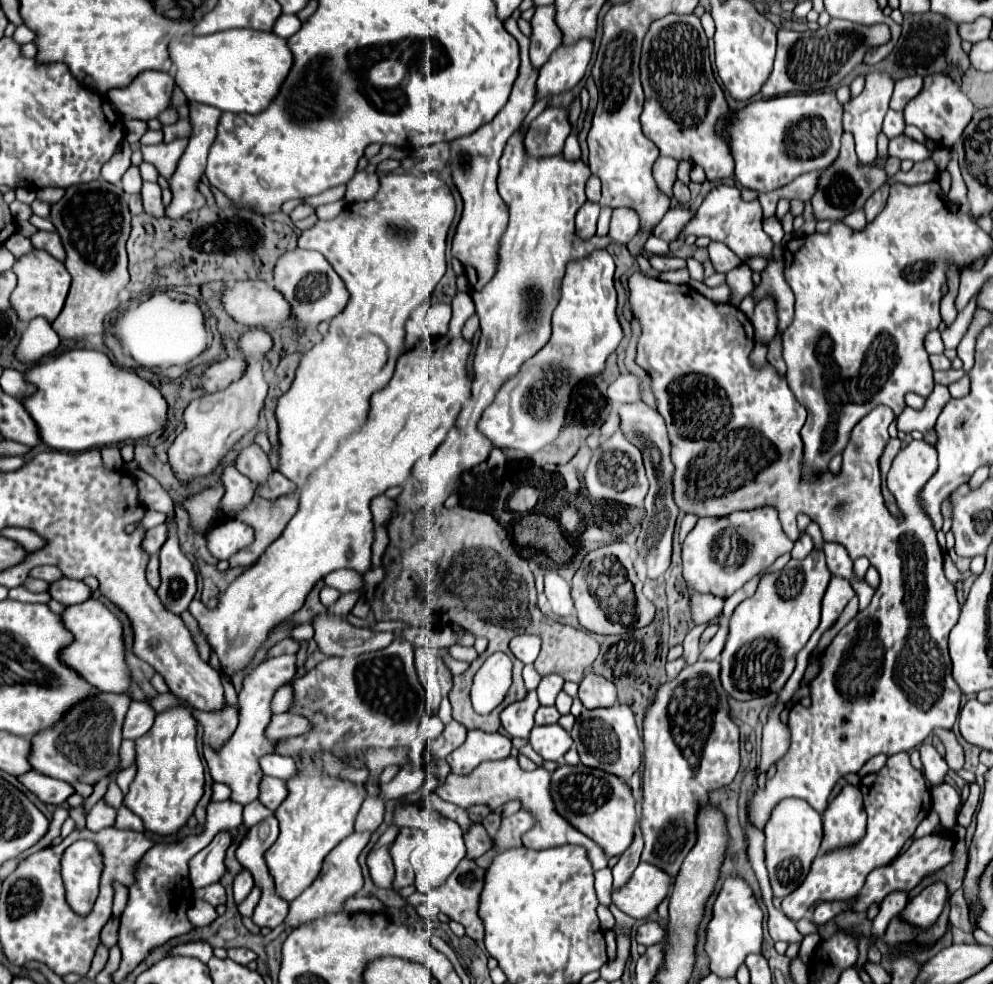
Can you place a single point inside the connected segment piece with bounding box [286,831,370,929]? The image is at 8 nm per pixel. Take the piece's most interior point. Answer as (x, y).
(341, 877)

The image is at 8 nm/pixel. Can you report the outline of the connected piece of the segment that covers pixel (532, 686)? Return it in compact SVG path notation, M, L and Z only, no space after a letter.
M533 664L526 665L523 668L522 677L528 690L535 690L538 687L542 678L536 671Z

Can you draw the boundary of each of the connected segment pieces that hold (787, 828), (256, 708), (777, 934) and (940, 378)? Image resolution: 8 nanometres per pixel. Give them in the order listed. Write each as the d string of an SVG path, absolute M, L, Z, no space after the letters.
M784 799L772 811L772 817L764 827L764 835L766 835L766 867L770 873L772 891L776 897L784 899L802 885L802 881L810 871L812 861L818 855L824 835L822 817L800 799Z
M280 655L280 657L272 657L262 661L260 665L252 667L242 683L242 691L238 693L238 703L240 703L240 723L236 727L236 731L232 733L232 737L220 745L218 749L204 747L204 759L208 763L210 775L214 781L218 783L226 783L232 789L232 801L236 803L250 803L258 797L258 783L262 779L262 771L258 765L258 759L262 755L268 755L272 751L272 741L266 739L264 729L270 721L270 691L272 695L276 693L278 687L286 685L292 681L296 673L296 657L294 655Z
M770 905L768 907L768 915L770 915L768 917L768 931L770 931L770 937L774 941L786 941L788 945L802 941L802 935L796 929L794 921L790 921L780 909L776 909L774 905Z
M946 369L946 371L934 371L934 381L936 383L942 383L942 385L950 385L958 379L964 377L964 371L954 371L954 369Z

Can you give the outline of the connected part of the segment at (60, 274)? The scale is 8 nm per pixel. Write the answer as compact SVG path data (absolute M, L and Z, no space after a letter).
M34 249L30 255L24 255L16 261L12 271L18 275L18 285L10 295L10 303L18 319L28 323L34 317L46 317L52 323L60 315L70 289L70 273L66 271L64 263L60 263L58 259L52 259L52 255L44 251Z

